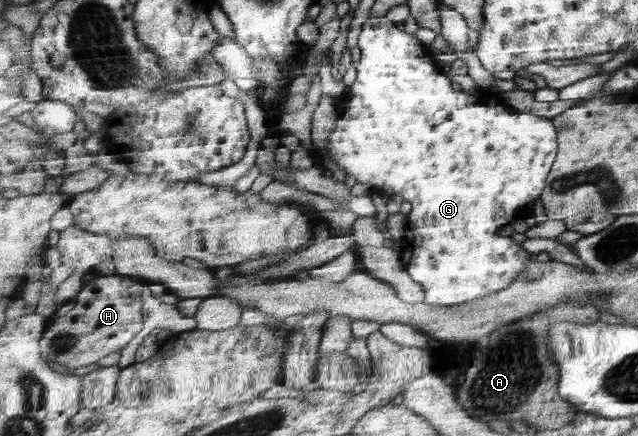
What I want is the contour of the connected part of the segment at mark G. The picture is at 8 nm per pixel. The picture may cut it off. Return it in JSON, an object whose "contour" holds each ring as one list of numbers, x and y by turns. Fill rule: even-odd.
{"contour":[[389,16,371,18,362,25,362,30,358,39,361,56,357,65,356,79,349,86,344,101,337,106,337,127,329,135,329,145,327,145,327,156,333,158,335,164,345,168,349,176,355,178,356,182,369,184,372,191,387,192,389,196,399,194,403,200,412,205,412,214,407,217,407,239,402,251,402,260,405,269,411,274,415,282,425,288,424,302,432,305,452,307,467,303,469,301,481,299,487,295,497,293,511,285,513,280,524,272,525,266,535,260,535,255,525,252,522,244,513,242,510,236,499,236,502,226,511,225,517,218,527,212,535,200,541,199,545,187,547,187,549,173,559,154,558,132,556,124,552,119,535,116,533,113,517,112,513,108,500,102,493,94,489,97,479,99,475,92,473,95,465,91,455,91,451,86,449,76,441,74,434,58,429,58,421,42,405,32]]}

